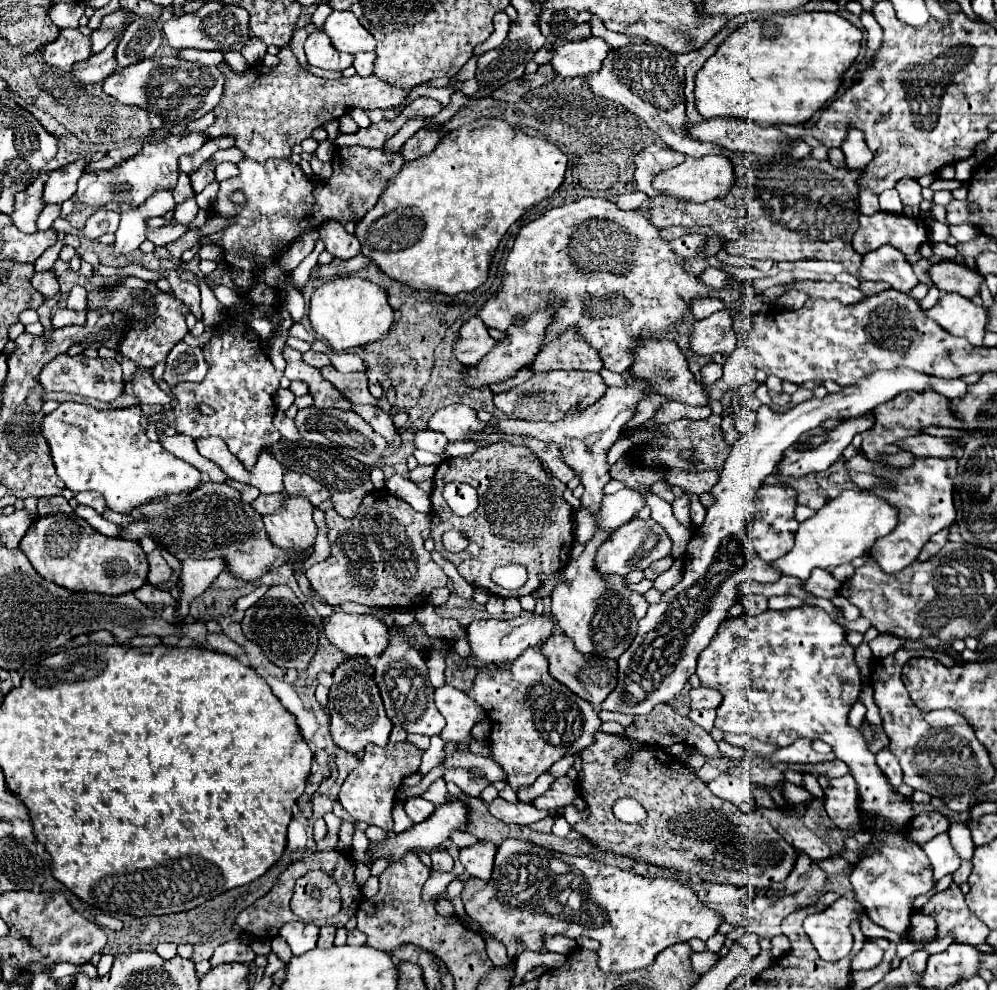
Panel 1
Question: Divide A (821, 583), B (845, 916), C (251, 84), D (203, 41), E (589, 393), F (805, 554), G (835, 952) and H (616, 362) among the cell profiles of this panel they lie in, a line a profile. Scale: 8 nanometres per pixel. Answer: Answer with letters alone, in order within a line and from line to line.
A
B G
C
D
E
F
H

